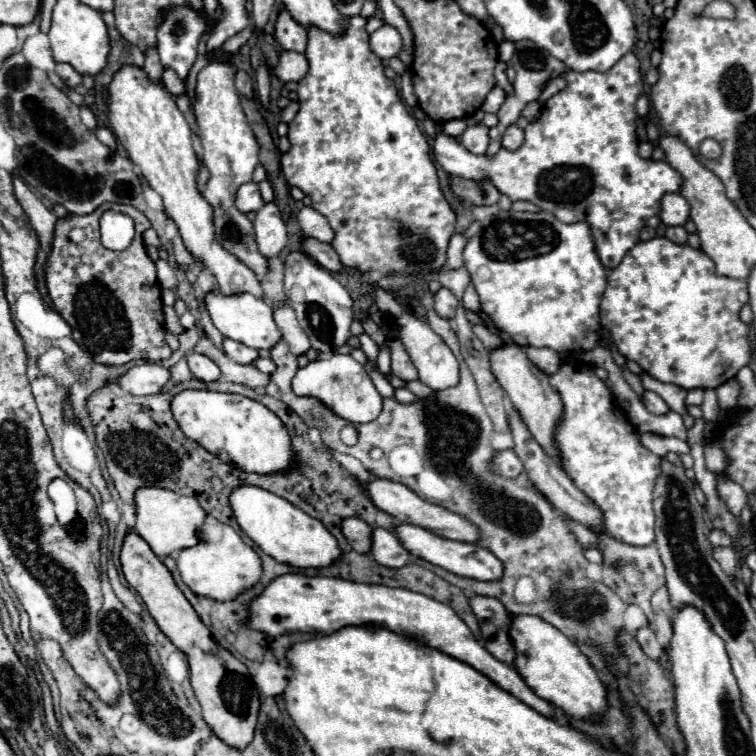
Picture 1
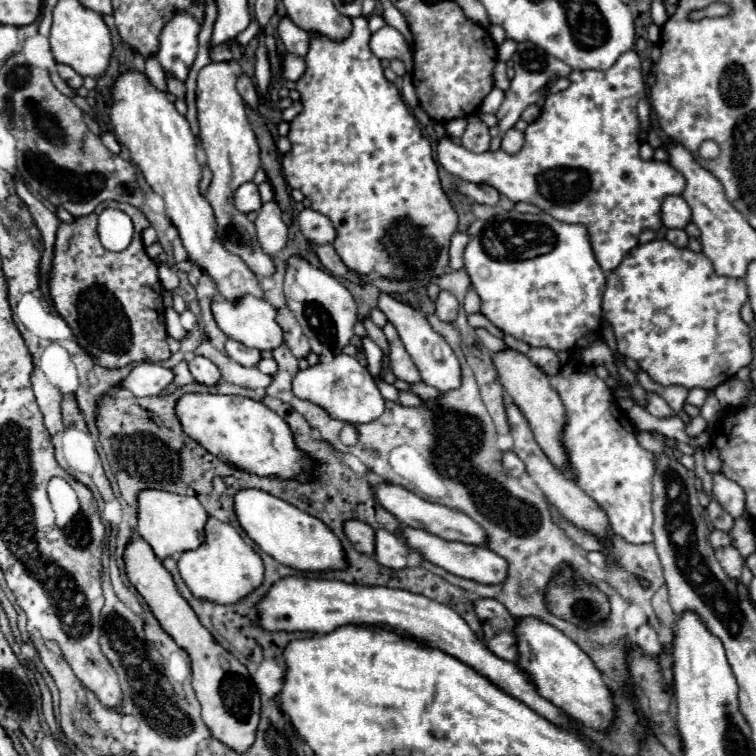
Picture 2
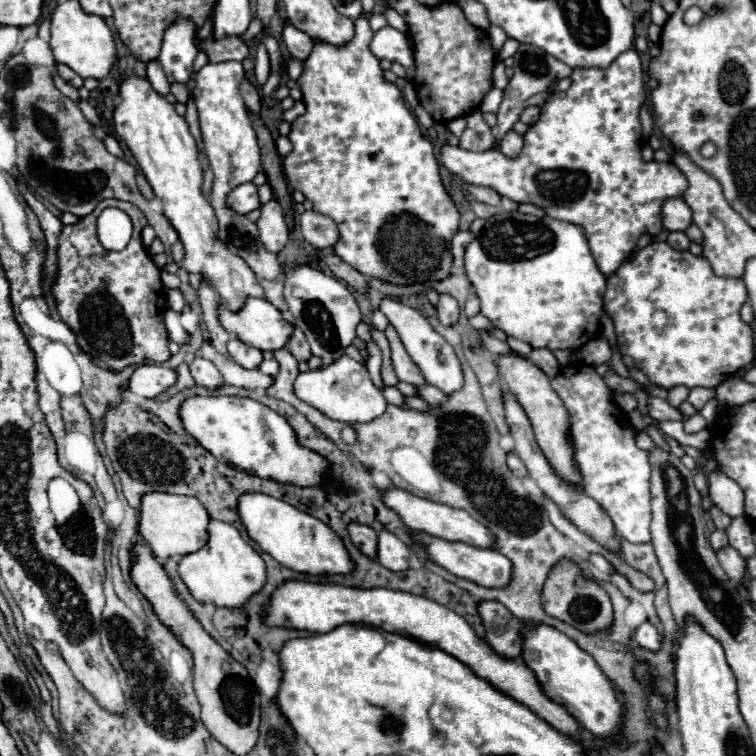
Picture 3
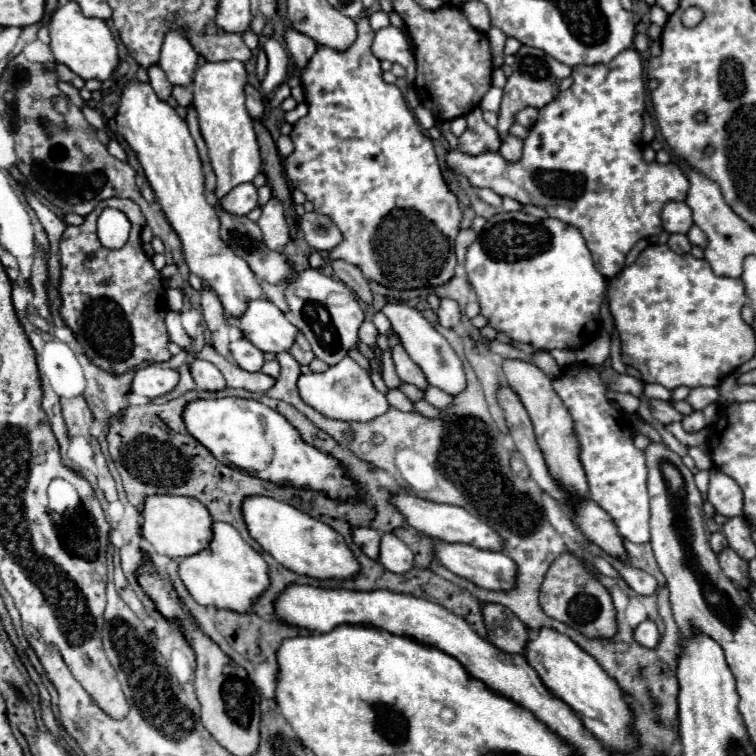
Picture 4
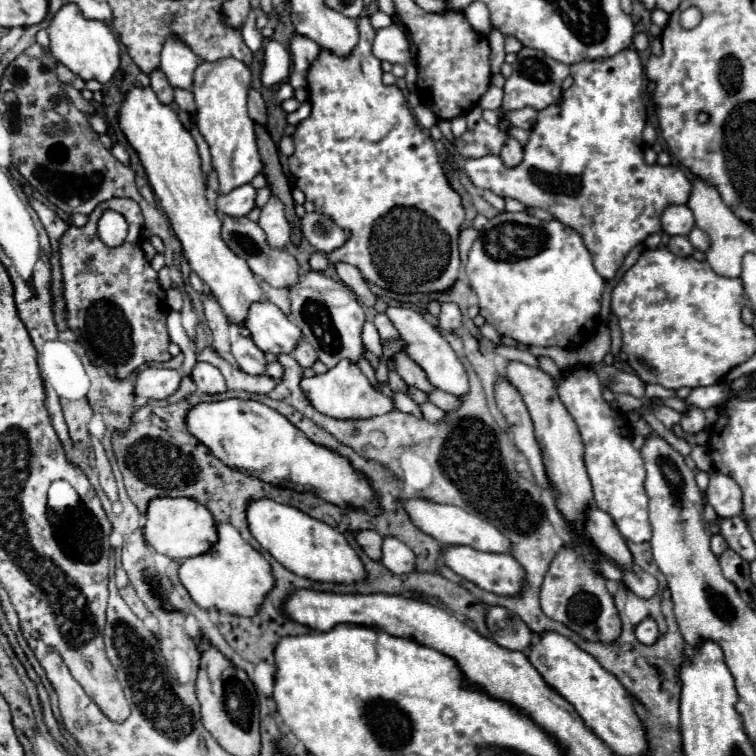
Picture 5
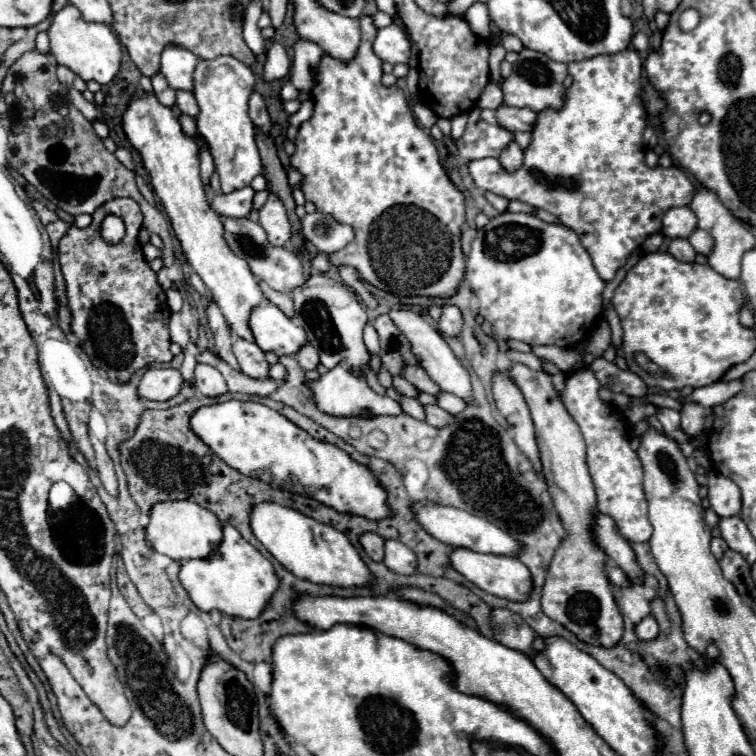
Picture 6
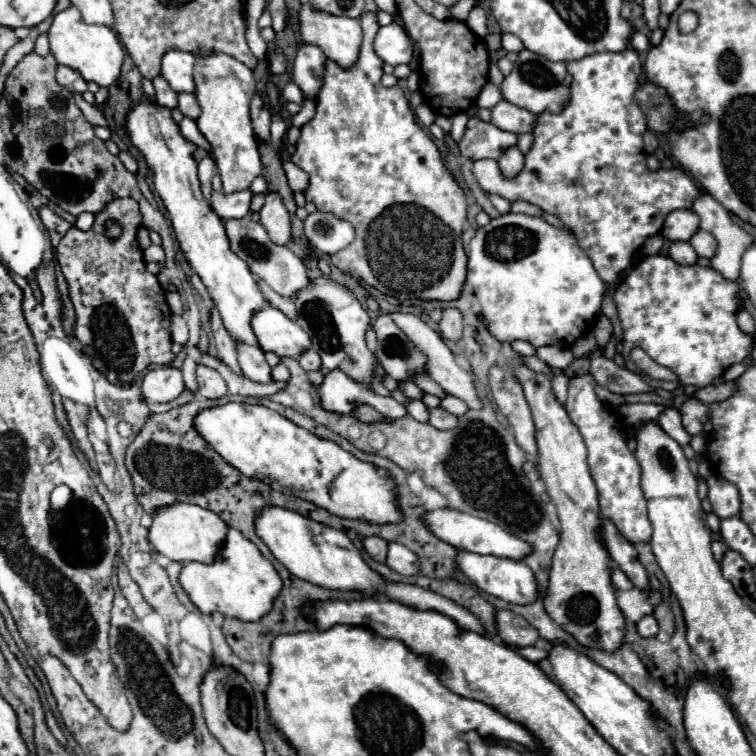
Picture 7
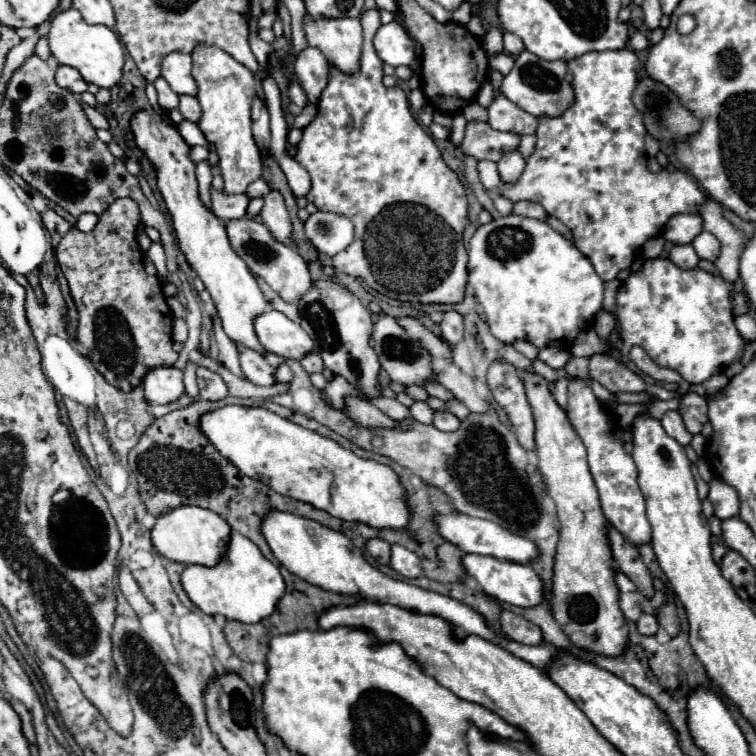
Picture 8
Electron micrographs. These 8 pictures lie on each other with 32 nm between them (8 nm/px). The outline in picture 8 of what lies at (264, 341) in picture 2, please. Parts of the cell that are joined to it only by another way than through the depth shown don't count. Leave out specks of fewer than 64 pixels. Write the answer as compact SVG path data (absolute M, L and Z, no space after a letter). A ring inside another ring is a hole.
M268 310L256 318L256 334L260 344L282 358L302 360L308 352L314 352L316 346L312 338L304 332L298 322L292 322L278 310Z

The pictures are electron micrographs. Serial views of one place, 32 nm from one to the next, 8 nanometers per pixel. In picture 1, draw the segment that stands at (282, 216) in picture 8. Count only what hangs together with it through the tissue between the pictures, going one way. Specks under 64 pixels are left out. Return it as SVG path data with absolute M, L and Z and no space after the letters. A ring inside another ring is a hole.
M274 202L264 204L254 220L254 230L256 230L256 242L258 248L264 256L272 258L276 256L284 246L286 246L286 224L280 216L280 210Z

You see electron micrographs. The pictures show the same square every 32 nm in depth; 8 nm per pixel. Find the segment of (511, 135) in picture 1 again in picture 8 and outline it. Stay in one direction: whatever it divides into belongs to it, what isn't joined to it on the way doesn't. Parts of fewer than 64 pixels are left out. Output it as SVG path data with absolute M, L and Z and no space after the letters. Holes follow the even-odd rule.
M508 152L502 156L502 160L498 162L498 172L500 172L500 180L504 180L504 184L514 184L522 170L524 170L526 162L522 158L520 152Z

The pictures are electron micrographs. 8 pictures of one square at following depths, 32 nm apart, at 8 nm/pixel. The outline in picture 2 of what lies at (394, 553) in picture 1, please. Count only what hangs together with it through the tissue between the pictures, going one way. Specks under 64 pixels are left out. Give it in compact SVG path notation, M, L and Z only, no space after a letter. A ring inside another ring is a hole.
M388 530L376 532L376 560L392 570L400 570L408 566L408 554L410 548L404 540L400 540L396 534L390 534Z

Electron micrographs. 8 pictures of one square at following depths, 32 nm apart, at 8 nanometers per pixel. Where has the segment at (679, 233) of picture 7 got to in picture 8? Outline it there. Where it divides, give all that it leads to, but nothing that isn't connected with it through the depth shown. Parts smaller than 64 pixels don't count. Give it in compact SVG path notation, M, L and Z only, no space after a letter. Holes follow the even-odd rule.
M678 214L670 218L664 228L664 238L672 244L690 244L692 236L698 236L704 230L698 214Z

